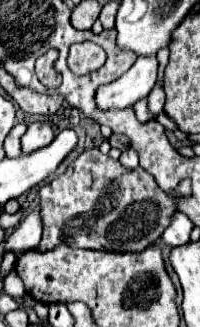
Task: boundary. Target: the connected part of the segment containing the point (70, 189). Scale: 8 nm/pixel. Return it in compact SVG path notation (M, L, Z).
M99 148L79 154L61 176L39 190L39 196L43 222L39 250L67 244L71 248L101 252L143 252L155 244L175 212L173 198L155 184L155 178L147 170L139 166L135 172L127 172L119 160L111 160Z

